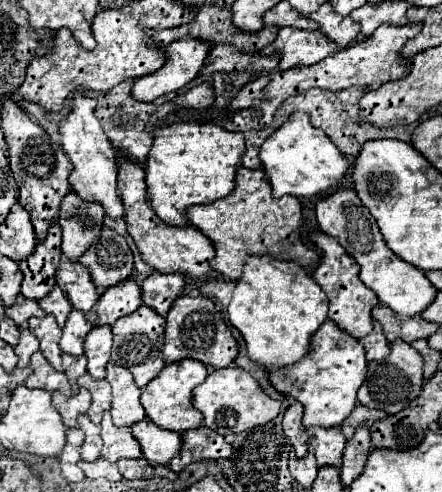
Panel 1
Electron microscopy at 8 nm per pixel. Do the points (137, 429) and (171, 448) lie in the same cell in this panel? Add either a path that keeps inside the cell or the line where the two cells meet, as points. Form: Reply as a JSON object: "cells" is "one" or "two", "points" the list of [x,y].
{"cells":"one","points":[[153,434]]}

